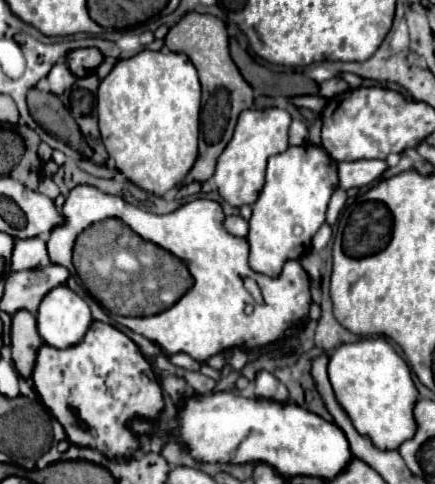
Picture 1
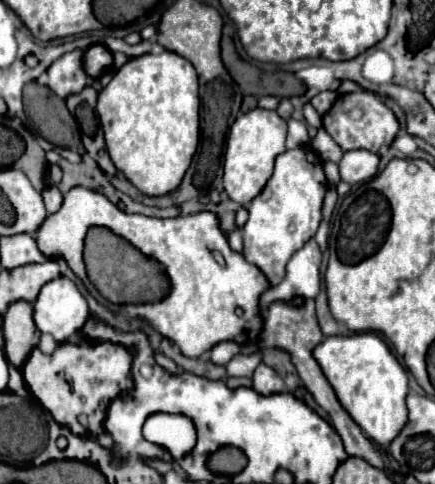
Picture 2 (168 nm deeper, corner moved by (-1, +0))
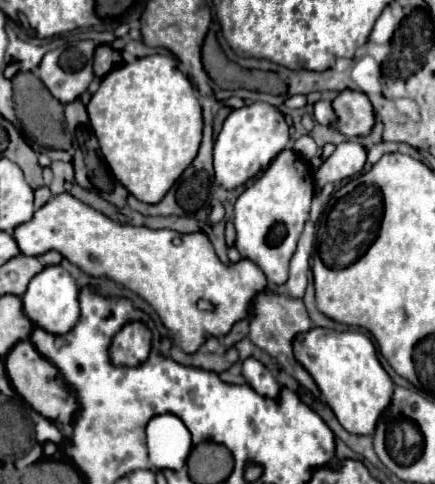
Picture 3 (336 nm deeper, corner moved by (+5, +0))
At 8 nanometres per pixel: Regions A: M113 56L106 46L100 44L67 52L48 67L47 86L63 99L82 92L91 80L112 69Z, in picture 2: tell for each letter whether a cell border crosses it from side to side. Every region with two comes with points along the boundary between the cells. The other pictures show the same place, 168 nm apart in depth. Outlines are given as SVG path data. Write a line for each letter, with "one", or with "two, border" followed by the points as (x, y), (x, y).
A: two, border (84, 49), (81, 63), (85, 73), (91, 79)

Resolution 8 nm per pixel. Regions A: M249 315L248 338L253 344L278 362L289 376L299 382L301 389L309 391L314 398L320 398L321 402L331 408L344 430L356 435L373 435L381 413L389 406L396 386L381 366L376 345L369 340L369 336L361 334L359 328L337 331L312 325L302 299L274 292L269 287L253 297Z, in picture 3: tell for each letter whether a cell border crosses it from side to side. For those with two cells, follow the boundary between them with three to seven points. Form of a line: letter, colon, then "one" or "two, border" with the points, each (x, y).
A: two, border (312, 325), (307, 331), (298, 333), (291, 346), (293, 357), (310, 375), (320, 397)

